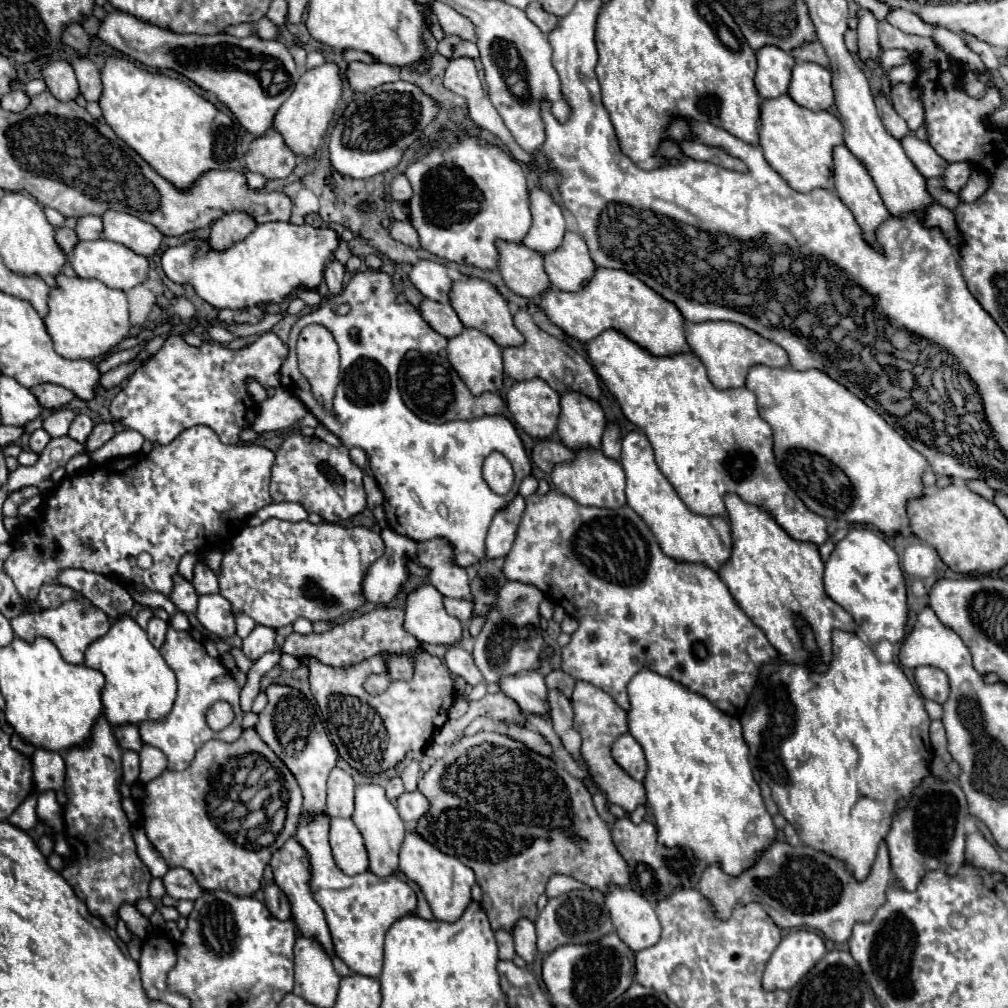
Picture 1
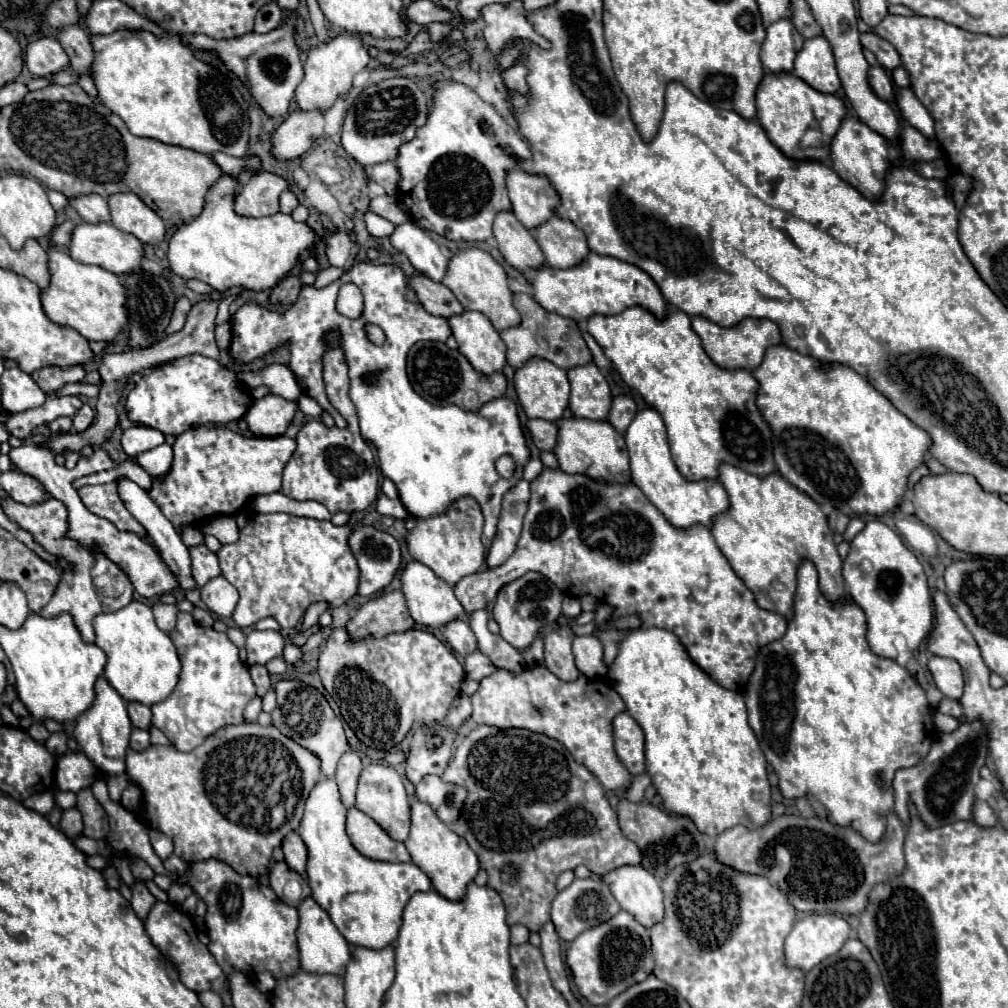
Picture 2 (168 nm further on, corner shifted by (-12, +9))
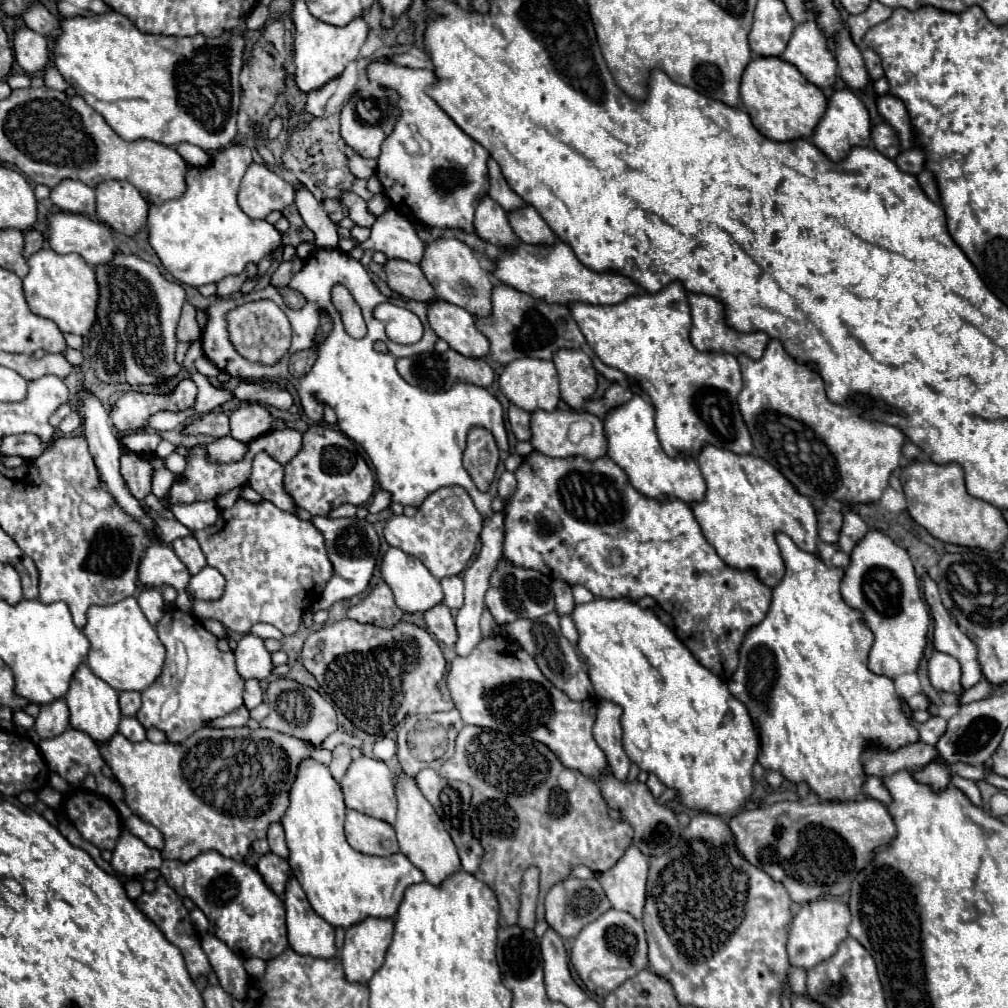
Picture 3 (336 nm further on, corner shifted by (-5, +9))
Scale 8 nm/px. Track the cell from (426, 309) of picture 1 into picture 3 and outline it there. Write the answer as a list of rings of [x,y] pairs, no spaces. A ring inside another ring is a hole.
[[[387,259],[385,273],[387,273],[387,285],[405,299],[415,299],[423,303],[435,299],[435,291],[419,265],[401,259]]]

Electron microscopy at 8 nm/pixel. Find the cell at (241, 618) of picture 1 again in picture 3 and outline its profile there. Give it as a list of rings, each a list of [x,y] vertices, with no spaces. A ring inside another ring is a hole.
[[[257,623],[257,625],[253,625],[251,633],[253,633],[253,635],[257,635],[257,637],[261,637],[261,639],[267,639],[267,637],[283,639],[283,633],[281,633],[279,629],[275,629],[273,625],[265,625],[265,623]]]

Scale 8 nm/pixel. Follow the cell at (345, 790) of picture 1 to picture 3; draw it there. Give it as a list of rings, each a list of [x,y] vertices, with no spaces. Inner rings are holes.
[[[337,745],[337,747],[333,749],[333,759],[331,759],[331,763],[329,763],[331,775],[339,781],[339,779],[345,775],[349,763],[351,763],[351,751],[349,751],[349,747],[347,747],[347,745]]]

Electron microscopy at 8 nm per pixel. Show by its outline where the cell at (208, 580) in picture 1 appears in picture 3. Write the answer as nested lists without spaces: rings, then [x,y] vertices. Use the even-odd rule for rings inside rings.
[[[181,537],[181,539],[173,541],[171,547],[177,553],[177,557],[187,565],[191,575],[199,573],[207,565],[205,555],[203,555],[203,551],[201,551],[201,547],[199,547],[195,537]]]

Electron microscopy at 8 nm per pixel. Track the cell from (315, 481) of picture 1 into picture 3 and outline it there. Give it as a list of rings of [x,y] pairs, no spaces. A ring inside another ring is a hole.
[[[313,425],[303,433],[303,449],[285,465],[285,489],[311,515],[329,515],[329,511],[343,503],[357,507],[367,503],[375,491],[375,479],[345,433],[333,427]]]

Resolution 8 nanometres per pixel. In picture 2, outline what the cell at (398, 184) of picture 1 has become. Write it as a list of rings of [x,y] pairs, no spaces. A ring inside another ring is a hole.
[[[392,161],[374,165],[372,167],[372,181],[380,183],[388,195],[396,195],[396,189],[400,183],[400,171],[396,169],[396,165]]]

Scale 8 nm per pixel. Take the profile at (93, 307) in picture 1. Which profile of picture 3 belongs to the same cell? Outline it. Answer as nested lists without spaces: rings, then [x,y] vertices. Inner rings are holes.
[[[41,249],[33,257],[27,259],[29,273],[23,279],[25,299],[29,309],[45,319],[51,319],[61,331],[75,333],[75,335],[89,335],[89,329],[95,321],[97,309],[97,281],[95,269],[87,265],[79,255],[59,255],[53,249]],[[51,253],[51,255],[41,255]]]

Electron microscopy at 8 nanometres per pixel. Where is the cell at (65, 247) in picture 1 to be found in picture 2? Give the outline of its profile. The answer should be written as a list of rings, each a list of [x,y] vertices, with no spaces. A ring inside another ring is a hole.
[[[64,221],[62,225],[58,225],[52,231],[52,243],[56,247],[68,247],[70,241],[72,241],[72,229],[74,227],[76,227],[76,223],[72,223],[72,221]]]

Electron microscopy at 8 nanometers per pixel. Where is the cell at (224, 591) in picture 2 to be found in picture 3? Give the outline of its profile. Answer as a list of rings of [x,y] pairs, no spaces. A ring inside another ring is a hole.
[[[203,567],[197,575],[191,577],[191,583],[189,583],[189,595],[193,599],[215,601],[223,595],[223,589],[225,589],[225,579],[213,567]]]

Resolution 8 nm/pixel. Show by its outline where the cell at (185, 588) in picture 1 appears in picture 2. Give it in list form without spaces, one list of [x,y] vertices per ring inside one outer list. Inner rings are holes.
[[[118,479],[118,491],[120,491],[120,499],[124,501],[126,509],[136,517],[136,521],[140,521],[140,523],[144,525],[144,529],[146,529],[148,535],[152,537],[152,541],[154,541],[156,549],[160,551],[164,563],[172,569],[174,577],[178,579],[178,585],[180,585],[184,591],[198,589],[198,585],[196,585],[196,581],[194,581],[194,577],[192,577],[192,559],[190,559],[190,551],[188,551],[188,547],[182,543],[180,535],[178,535],[176,529],[172,527],[172,523],[162,515],[160,507],[148,497],[148,493],[146,493],[142,487],[138,487],[136,483],[132,483],[130,479]]]

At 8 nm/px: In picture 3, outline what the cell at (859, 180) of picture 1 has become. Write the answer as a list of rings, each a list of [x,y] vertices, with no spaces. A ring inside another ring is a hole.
[[[839,89],[835,91],[829,101],[827,101],[827,111],[823,119],[817,123],[813,135],[811,135],[813,145],[817,145],[831,161],[841,161],[853,145],[863,145],[871,147],[871,123],[869,123],[869,113],[861,99],[851,91],[851,89]]]

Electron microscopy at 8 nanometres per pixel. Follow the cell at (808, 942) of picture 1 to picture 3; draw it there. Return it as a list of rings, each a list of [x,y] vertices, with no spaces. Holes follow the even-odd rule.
[[[819,899],[819,901],[805,903],[801,911],[795,915],[791,929],[789,929],[789,939],[787,939],[789,963],[795,967],[811,969],[817,963],[829,959],[837,951],[839,943],[847,937],[849,923],[851,923],[851,913],[843,901]]]

